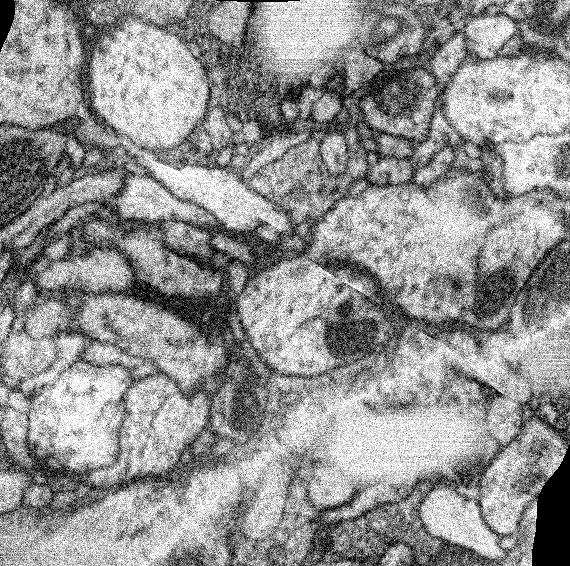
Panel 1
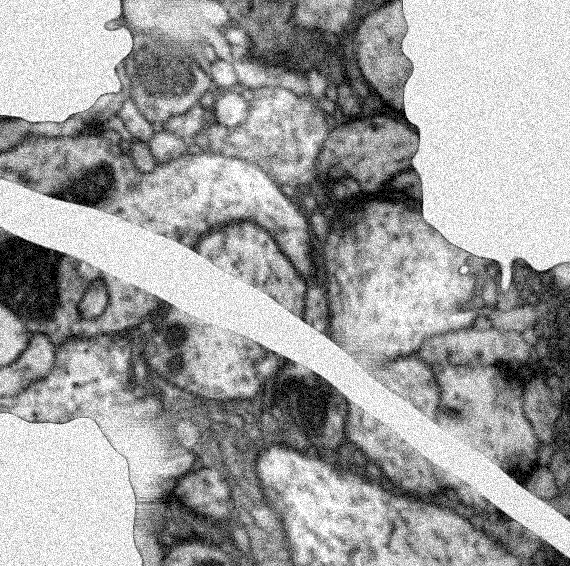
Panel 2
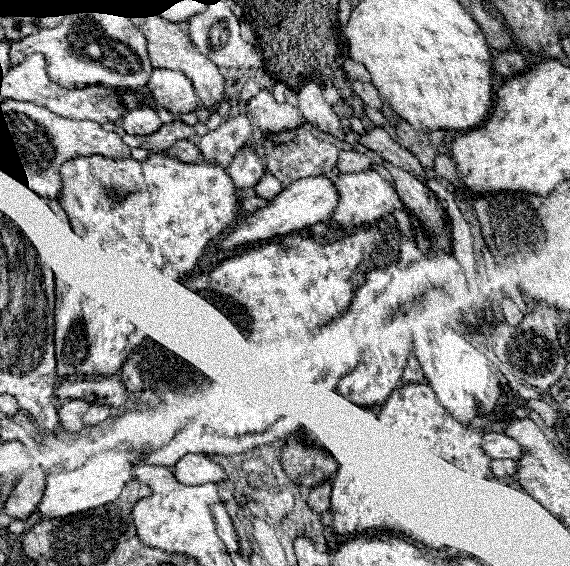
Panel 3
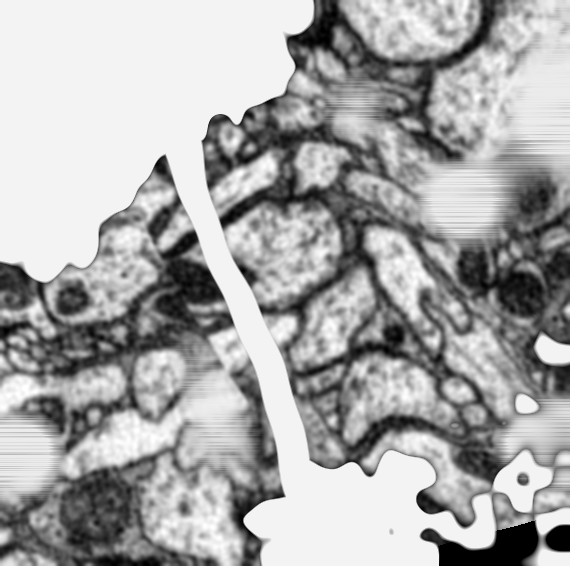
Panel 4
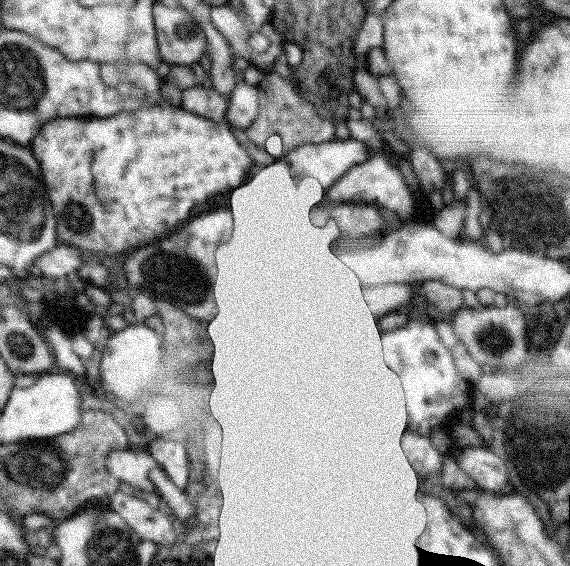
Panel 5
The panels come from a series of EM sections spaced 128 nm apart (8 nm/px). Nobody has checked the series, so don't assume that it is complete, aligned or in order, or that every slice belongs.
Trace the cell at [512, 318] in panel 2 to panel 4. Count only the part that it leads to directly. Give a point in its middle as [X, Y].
[369, 188]

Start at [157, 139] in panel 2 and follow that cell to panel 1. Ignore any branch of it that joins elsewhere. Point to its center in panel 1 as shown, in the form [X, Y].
[394, 172]

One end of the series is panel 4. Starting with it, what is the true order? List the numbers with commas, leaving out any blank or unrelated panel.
4, 3, 5, 1, 2

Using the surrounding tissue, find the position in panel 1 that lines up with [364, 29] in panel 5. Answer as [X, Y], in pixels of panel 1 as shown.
[225, 93]

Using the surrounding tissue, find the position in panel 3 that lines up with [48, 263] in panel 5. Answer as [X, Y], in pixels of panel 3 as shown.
[52, 391]

